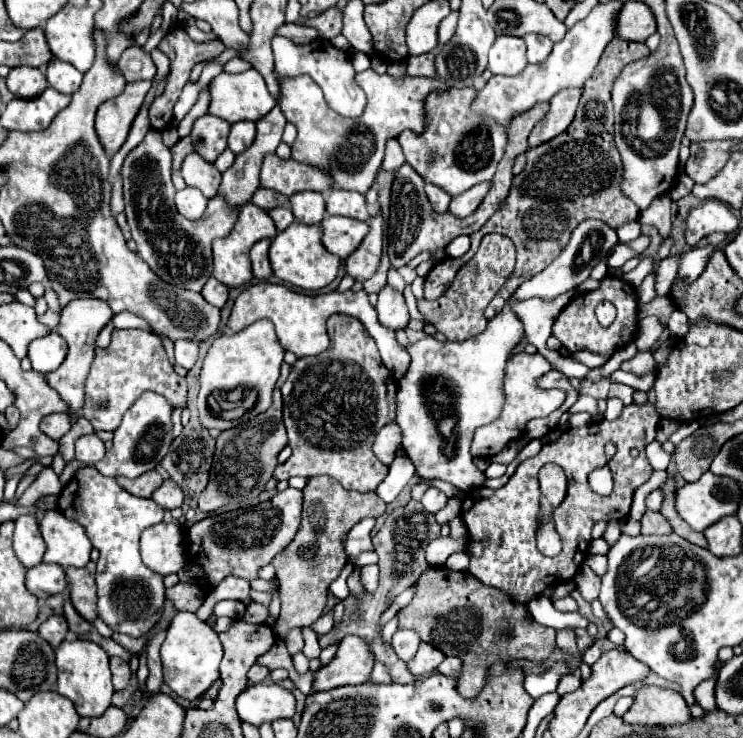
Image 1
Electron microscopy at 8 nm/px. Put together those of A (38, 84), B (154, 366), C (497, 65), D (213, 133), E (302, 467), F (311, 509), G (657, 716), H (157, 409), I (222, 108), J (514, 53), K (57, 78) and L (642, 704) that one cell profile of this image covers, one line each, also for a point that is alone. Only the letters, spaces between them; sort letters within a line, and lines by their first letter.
A
B
C J
D
E
F
G L
H
I
K

